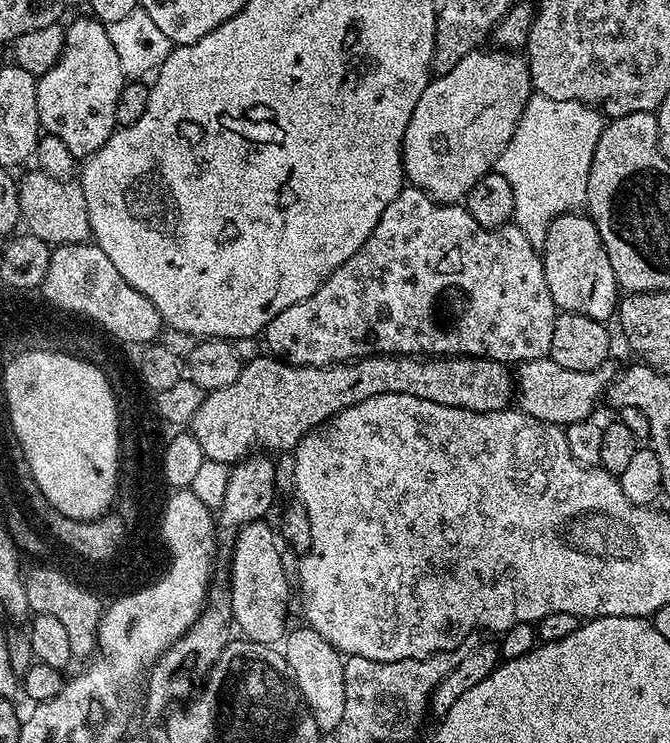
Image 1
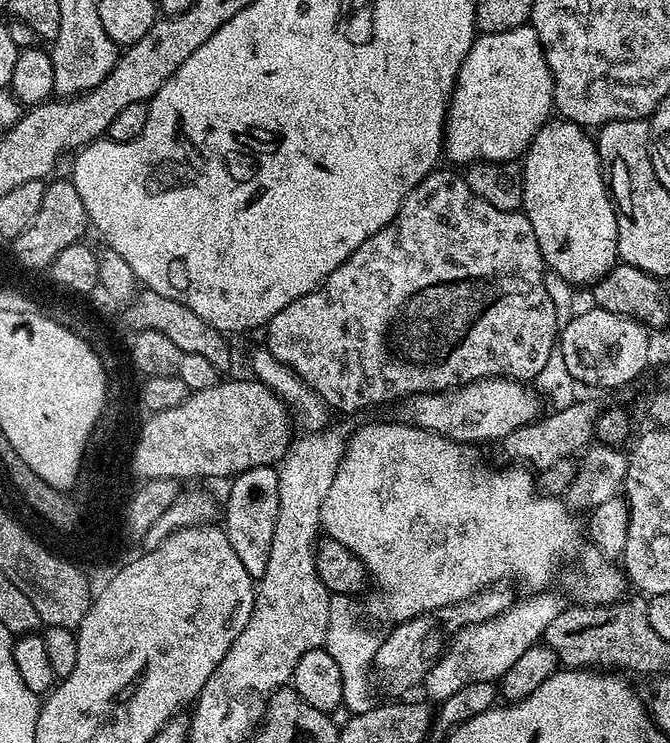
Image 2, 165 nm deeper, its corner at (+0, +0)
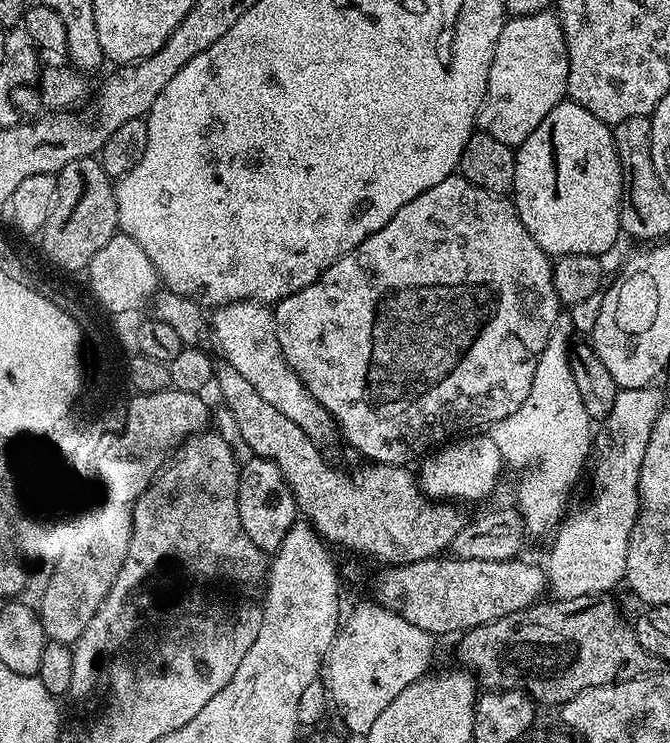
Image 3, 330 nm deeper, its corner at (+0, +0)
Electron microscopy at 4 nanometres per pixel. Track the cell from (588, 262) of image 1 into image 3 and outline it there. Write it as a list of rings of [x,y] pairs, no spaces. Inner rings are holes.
[[[564,99],[554,106],[538,130],[526,138],[515,149],[516,165],[514,166],[514,186],[511,195],[514,197],[516,213],[520,216],[522,226],[538,242],[538,246],[549,257],[586,254],[603,257],[622,236],[620,227],[620,199],[624,197],[626,183],[625,169],[620,166],[618,150],[612,137],[613,129],[603,124],[590,110],[578,106],[570,99]]]

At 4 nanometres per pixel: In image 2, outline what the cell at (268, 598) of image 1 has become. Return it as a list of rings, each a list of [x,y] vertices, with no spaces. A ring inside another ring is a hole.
[[[263,464],[254,470],[241,472],[232,480],[232,489],[222,508],[224,533],[234,546],[234,554],[246,566],[246,574],[259,578],[266,574],[266,562],[270,562],[270,542],[274,538],[274,522],[278,518],[278,471]]]

